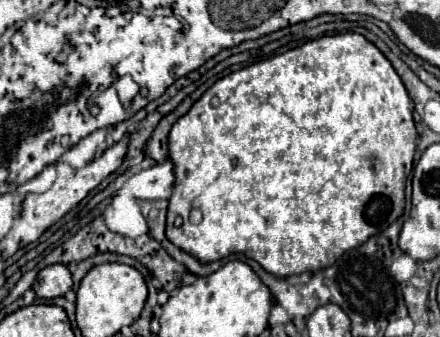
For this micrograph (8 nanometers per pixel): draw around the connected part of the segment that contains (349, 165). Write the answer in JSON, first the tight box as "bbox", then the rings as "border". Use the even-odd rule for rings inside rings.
{"bbox":[166,32,416,278],"border":[[[346,32],[346,34],[332,34],[310,40],[298,48],[288,52],[276,54],[268,60],[254,62],[242,70],[236,70],[222,80],[218,80],[212,88],[208,88],[202,98],[184,114],[168,134],[168,158],[174,164],[174,192],[168,200],[168,216],[166,216],[166,236],[176,244],[180,250],[188,252],[196,260],[208,264],[214,260],[222,260],[230,254],[246,254],[248,258],[256,260],[268,274],[276,278],[288,278],[302,272],[320,272],[334,264],[344,252],[358,248],[376,232],[384,232],[392,222],[396,222],[404,214],[404,186],[406,176],[412,170],[412,158],[416,152],[416,126],[412,118],[412,102],[410,96],[388,62],[388,58],[364,36]],[[198,208],[202,212],[202,222],[190,224],[188,216],[190,210]],[[182,216],[184,224],[174,228],[174,218]]]}

